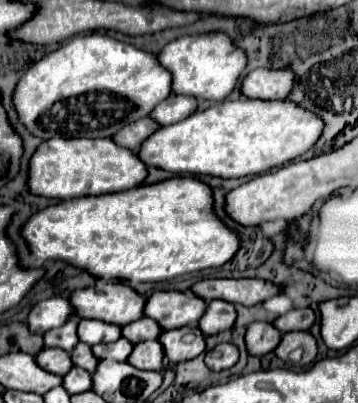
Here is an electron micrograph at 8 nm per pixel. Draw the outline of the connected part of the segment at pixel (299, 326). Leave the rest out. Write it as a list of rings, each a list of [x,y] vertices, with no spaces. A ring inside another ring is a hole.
[[[294,308],[282,314],[280,318],[276,318],[274,326],[280,332],[294,332],[294,330],[310,330],[314,322],[316,322],[316,316],[312,308]]]

